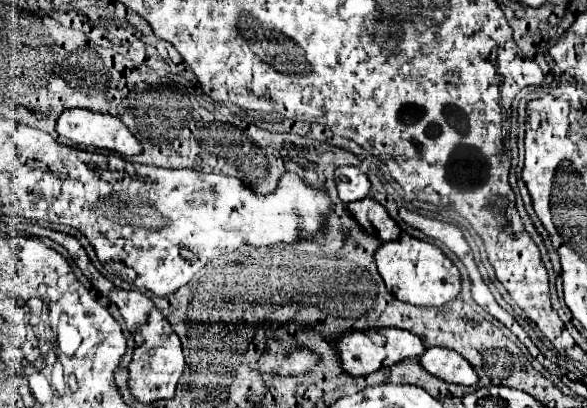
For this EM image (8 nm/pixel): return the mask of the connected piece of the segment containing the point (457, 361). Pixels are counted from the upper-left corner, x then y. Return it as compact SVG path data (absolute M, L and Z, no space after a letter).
M427 347L425 353L419 355L419 363L425 371L447 383L475 385L479 381L471 363L447 347Z

